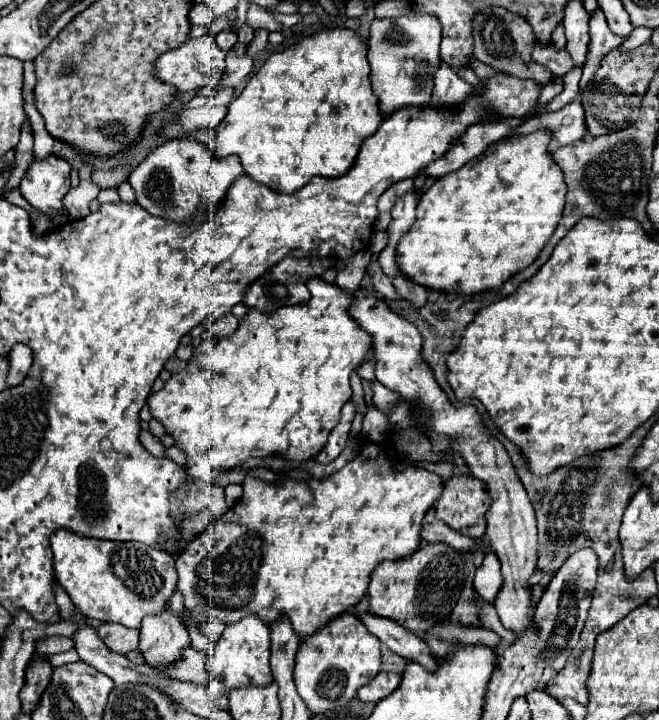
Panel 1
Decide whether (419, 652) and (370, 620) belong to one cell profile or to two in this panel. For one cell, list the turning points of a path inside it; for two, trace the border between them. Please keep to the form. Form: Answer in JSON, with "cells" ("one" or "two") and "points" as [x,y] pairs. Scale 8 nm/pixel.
{"cells":"one","points":[[405,637]]}

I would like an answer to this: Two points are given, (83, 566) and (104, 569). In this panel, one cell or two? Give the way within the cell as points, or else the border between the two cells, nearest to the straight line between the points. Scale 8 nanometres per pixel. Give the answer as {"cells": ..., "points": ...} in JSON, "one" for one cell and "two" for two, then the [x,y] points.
{"cells":"one","points":[[93,567]]}

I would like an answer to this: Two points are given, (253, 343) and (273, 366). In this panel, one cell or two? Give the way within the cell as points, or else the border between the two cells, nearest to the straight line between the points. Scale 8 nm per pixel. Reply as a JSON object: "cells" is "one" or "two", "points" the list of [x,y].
{"cells":"one","points":[[260,357]]}

